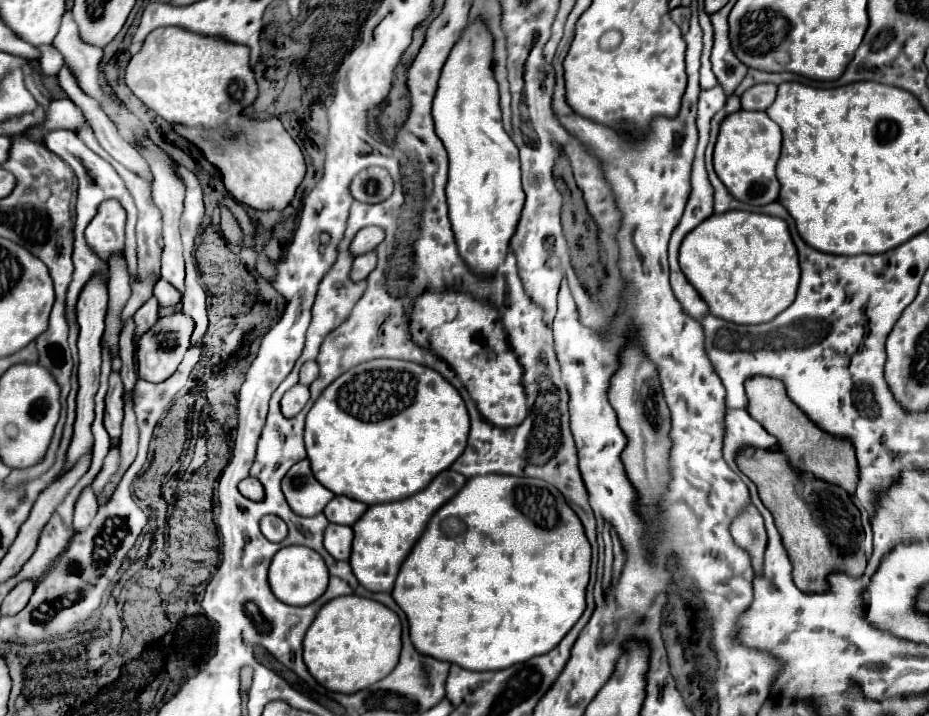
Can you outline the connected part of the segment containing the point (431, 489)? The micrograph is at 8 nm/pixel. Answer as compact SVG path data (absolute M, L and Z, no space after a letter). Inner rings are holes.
M446 469L426 489L422 489L420 493L408 499L368 507L368 511L352 525L354 543L352 543L350 565L358 583L370 591L392 591L402 561L408 557L410 549L414 547L418 537L424 533L430 517L446 501L450 501L450 497L454 497L464 483L466 483L466 477L462 477L460 473L452 469Z

